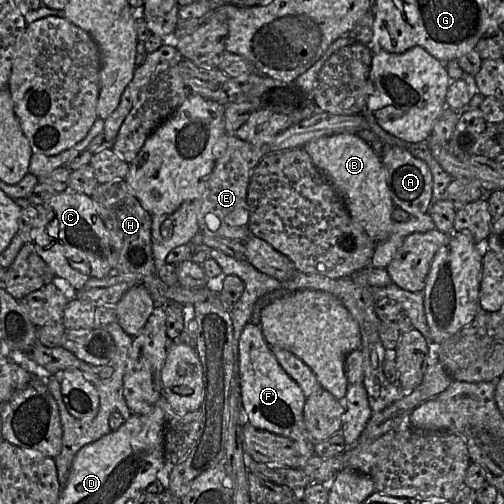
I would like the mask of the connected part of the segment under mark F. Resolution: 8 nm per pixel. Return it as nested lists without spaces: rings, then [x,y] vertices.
[[[249,321],[238,342],[241,405],[255,428],[300,440],[307,438],[303,420],[306,397],[300,386],[285,372],[265,340],[260,325]]]

